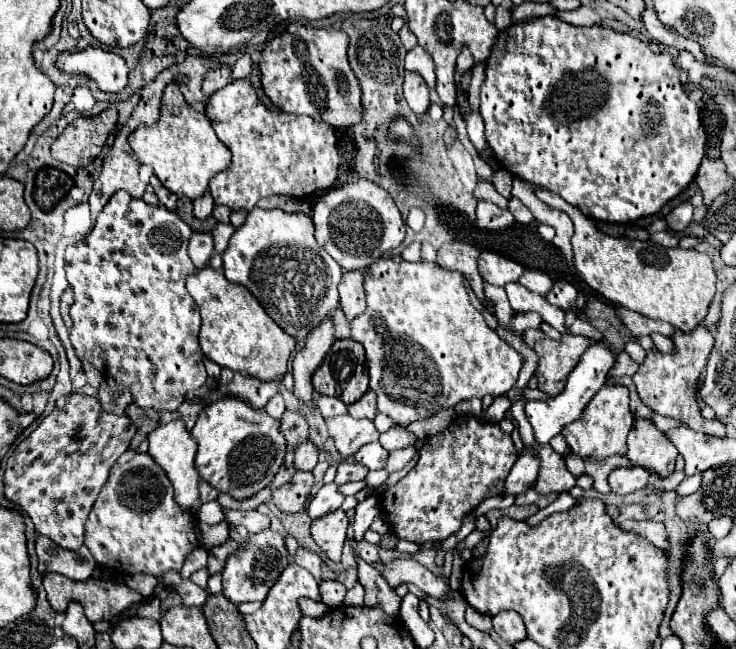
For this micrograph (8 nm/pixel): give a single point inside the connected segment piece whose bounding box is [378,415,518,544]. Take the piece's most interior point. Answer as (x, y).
(457, 467)

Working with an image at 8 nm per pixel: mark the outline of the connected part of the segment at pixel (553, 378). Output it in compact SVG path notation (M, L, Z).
M526 330L522 338L538 354L534 376L538 378L538 390L548 396L562 392L562 384L566 384L566 372L578 364L578 356L582 356L582 352L586 352L590 346L586 336L568 334L566 338L552 340L542 330Z

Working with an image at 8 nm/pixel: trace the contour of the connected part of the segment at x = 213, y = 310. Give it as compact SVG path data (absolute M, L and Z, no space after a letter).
M206 266L186 280L186 288L198 304L202 326L200 326L200 348L204 356L216 362L220 368L254 376L262 382L276 382L288 370L288 358L294 352L294 338L286 334L254 300L250 290L240 284L228 282L222 270Z

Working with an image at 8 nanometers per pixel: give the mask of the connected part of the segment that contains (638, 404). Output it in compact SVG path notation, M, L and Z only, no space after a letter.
M635 388L630 389L630 410L634 416L642 418L650 418L654 414L653 410L640 400Z

